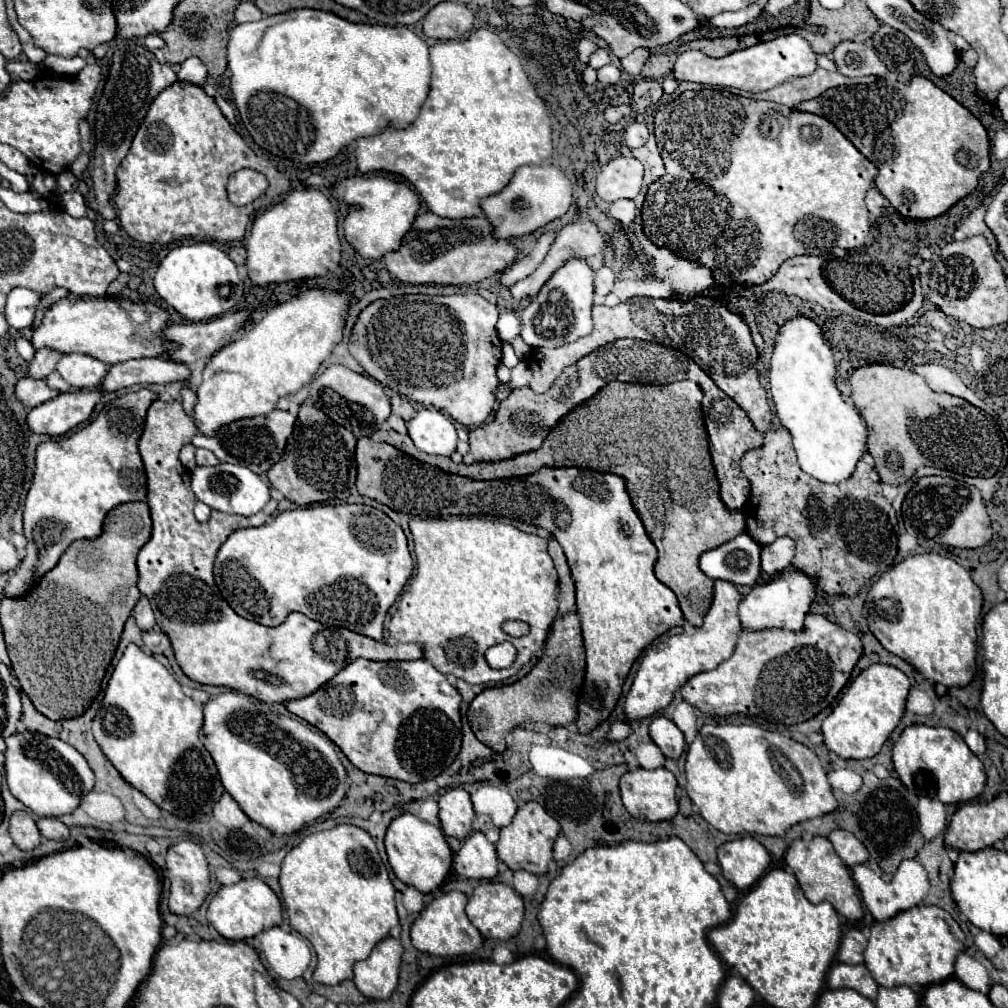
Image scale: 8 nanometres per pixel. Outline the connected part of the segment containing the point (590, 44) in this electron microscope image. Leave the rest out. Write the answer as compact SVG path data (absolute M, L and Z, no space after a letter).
M582 36L582 38L580 38L580 42L578 42L578 46L576 46L578 60L580 60L582 64L588 64L588 58L590 58L590 54L592 54L596 48L598 48L598 46L596 46L596 42L594 42L592 38Z

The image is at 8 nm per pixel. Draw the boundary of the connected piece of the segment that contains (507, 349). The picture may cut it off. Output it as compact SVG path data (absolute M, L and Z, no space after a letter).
M508 342L502 344L502 352L504 352L504 354L502 354L502 364L506 364L508 368L514 368L514 366L520 362L518 356L514 354L514 350L512 350L512 346L510 346Z

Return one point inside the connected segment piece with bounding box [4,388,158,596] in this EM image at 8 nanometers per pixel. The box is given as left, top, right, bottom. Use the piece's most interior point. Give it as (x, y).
(78, 478)

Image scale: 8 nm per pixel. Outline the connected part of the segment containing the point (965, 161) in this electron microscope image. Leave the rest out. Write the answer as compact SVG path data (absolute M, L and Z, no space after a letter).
M914 76L908 86L876 80L870 84L832 88L820 98L802 102L796 110L820 114L830 120L878 168L880 174L875 178L875 186L906 218L930 220L944 214L950 206L968 196L978 186L980 176L990 168L990 142L986 128L970 110L922 76Z

